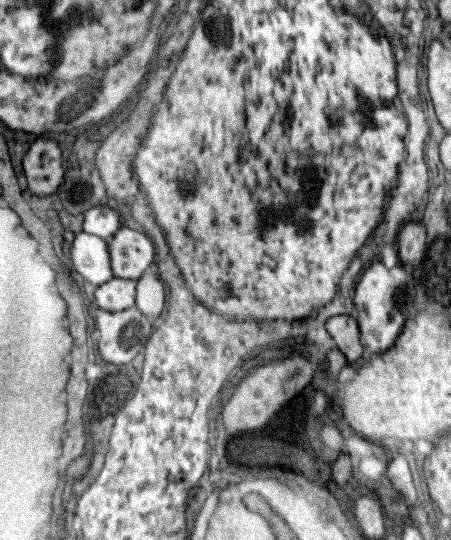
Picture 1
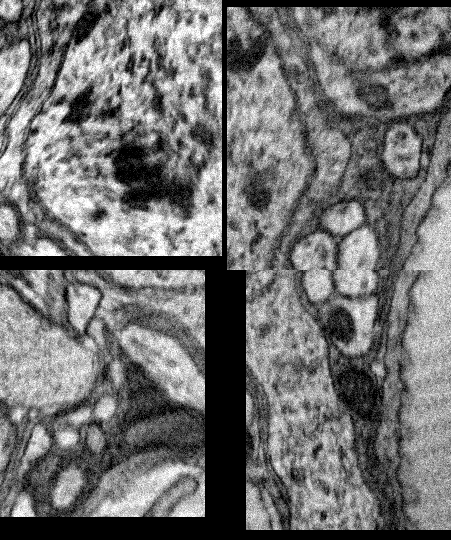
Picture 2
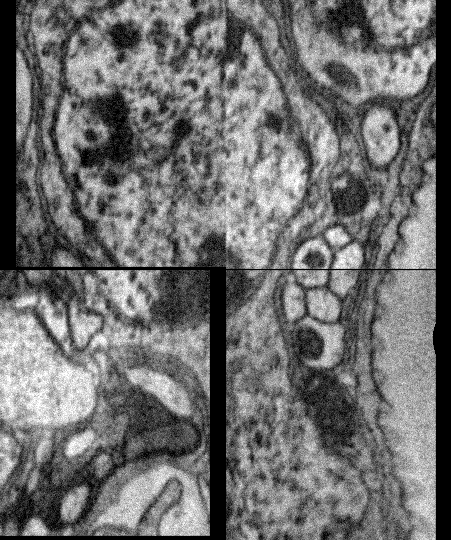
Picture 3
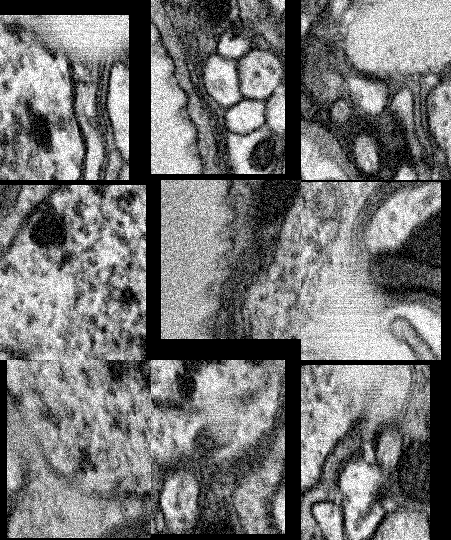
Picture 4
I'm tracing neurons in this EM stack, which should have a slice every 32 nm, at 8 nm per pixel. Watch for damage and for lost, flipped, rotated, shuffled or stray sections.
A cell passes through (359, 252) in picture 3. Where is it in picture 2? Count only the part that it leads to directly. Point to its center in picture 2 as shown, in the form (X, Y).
(357, 254)

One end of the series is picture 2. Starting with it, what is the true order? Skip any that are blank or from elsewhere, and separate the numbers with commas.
2, 1, 4, 3

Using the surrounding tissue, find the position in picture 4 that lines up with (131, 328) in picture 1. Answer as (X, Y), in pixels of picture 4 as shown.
(265, 145)

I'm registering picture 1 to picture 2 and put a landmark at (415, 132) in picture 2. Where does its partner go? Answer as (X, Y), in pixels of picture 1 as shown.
(29, 154)

